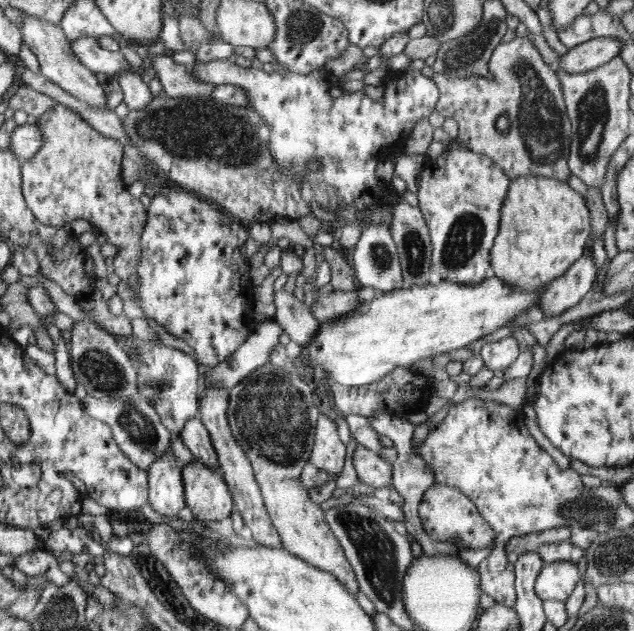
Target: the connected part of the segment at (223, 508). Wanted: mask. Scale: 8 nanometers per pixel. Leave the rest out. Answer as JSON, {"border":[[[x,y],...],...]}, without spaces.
{"border":[[[196,460],[184,466],[185,468],[185,491],[186,504],[190,508],[196,520],[202,520],[205,525],[210,522],[220,522],[226,520],[232,514],[232,498],[220,470],[210,469],[209,466],[201,464]]]}

